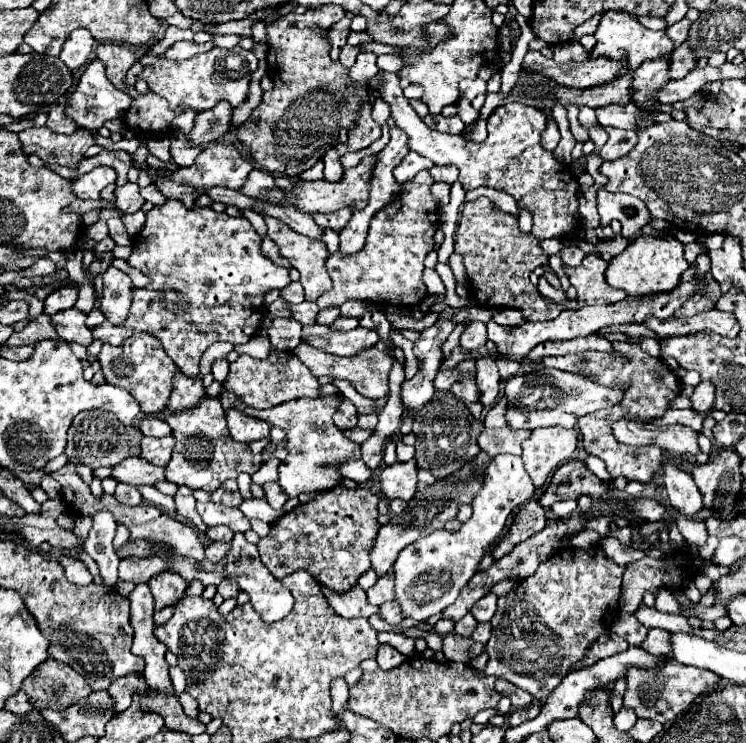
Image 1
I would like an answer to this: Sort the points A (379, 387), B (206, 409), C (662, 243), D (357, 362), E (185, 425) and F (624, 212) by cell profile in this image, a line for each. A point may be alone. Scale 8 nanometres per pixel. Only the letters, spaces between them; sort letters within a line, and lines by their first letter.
A D
B E
C
F

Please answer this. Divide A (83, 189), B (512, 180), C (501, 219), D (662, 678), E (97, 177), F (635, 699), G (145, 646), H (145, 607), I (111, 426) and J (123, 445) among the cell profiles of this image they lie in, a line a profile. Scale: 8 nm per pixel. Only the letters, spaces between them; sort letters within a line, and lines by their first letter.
A E
B
C
D F
G H
I J

